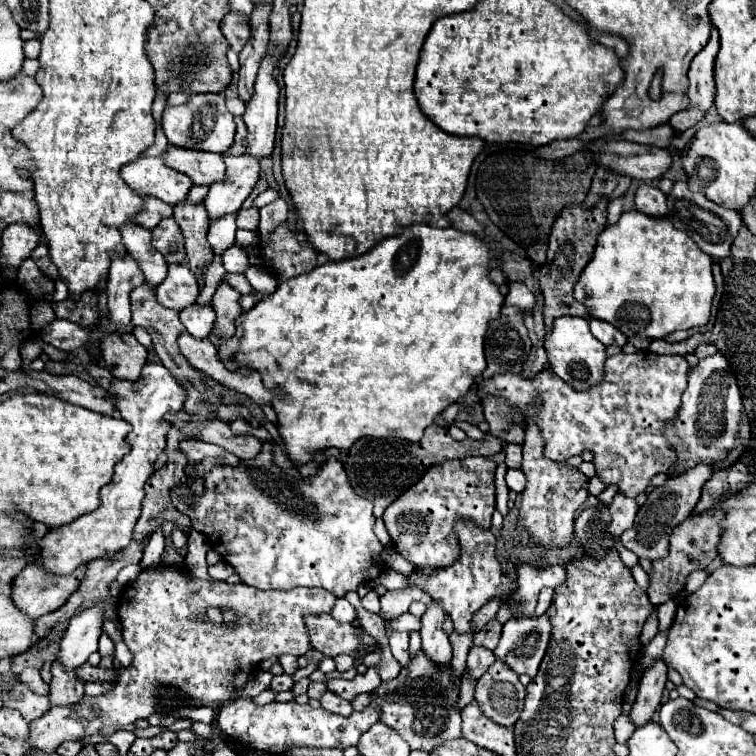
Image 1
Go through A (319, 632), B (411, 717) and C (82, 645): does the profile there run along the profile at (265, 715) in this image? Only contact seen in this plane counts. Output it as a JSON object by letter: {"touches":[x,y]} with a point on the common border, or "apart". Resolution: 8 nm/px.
{"A":"apart","B":{"touches":[377,709]},"C":"apart"}

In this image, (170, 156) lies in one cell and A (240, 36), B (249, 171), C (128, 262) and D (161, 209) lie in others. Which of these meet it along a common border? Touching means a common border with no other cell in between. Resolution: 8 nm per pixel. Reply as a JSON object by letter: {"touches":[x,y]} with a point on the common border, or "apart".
{"A":"apart","B":{"touches":[225,172]},"C":"apart","D":"apart"}

